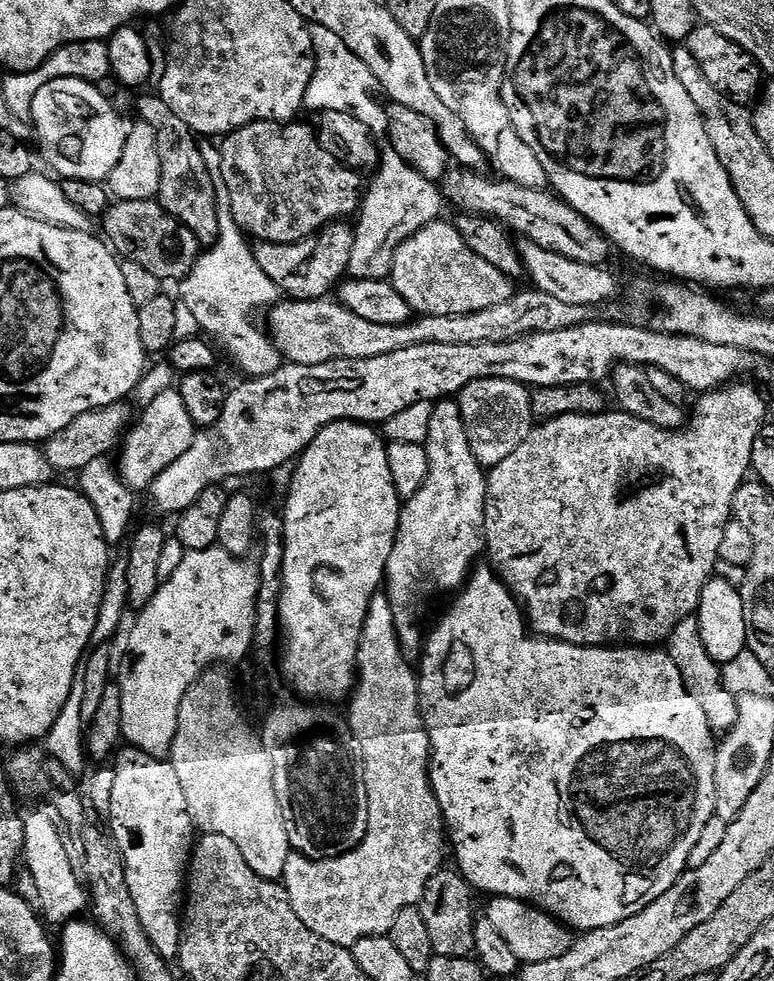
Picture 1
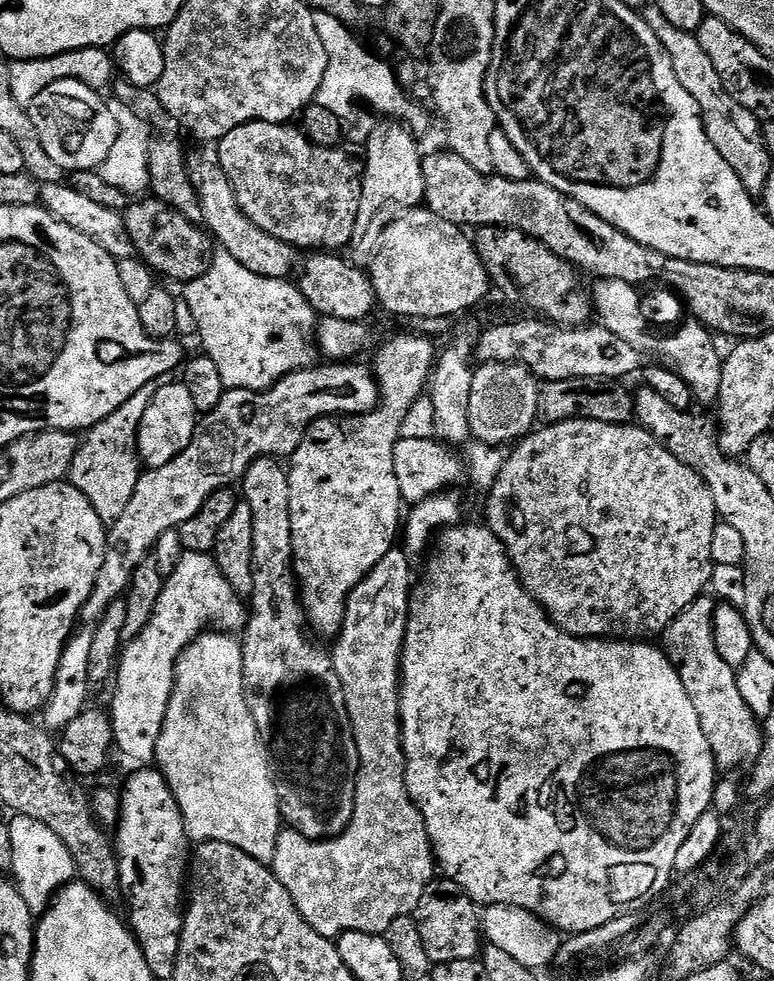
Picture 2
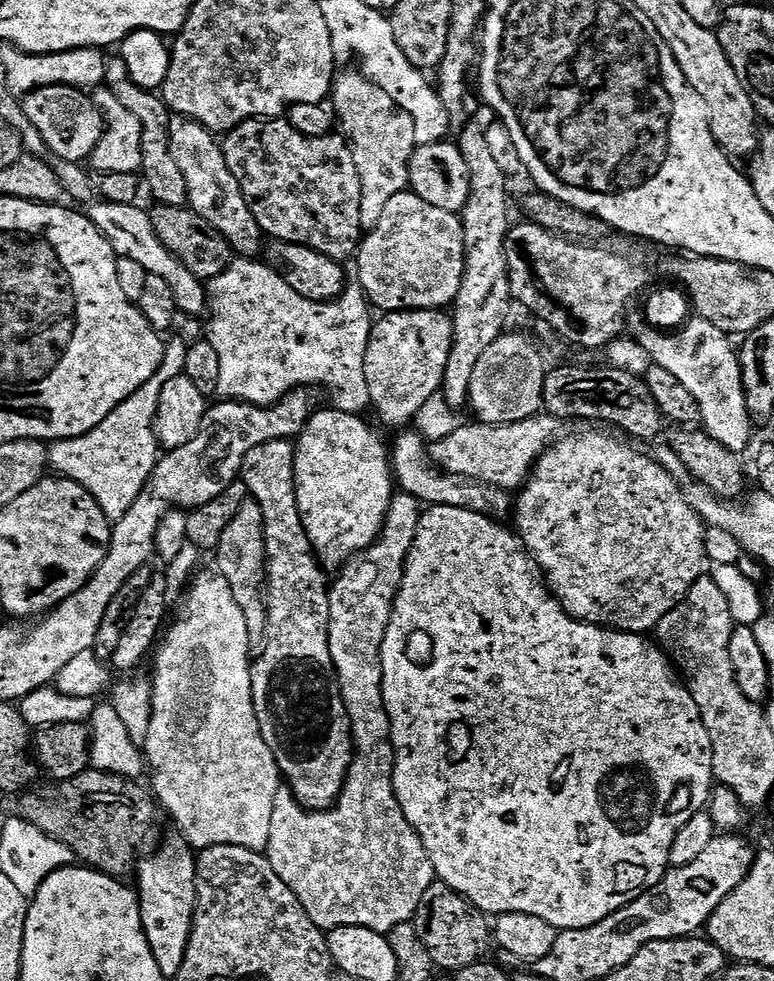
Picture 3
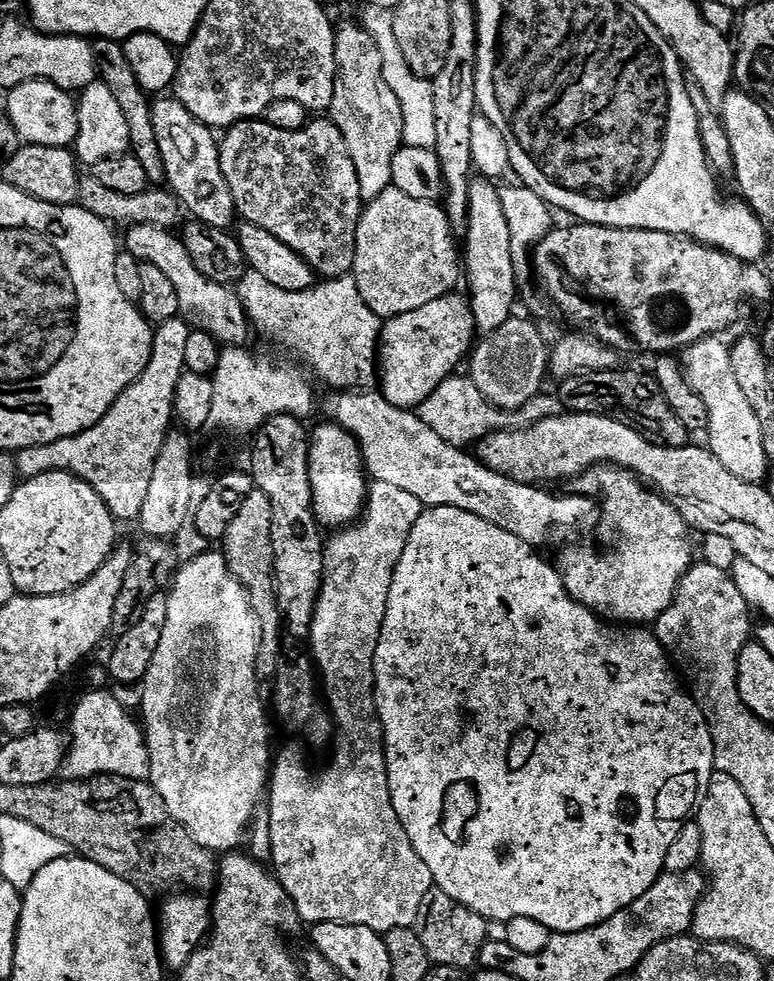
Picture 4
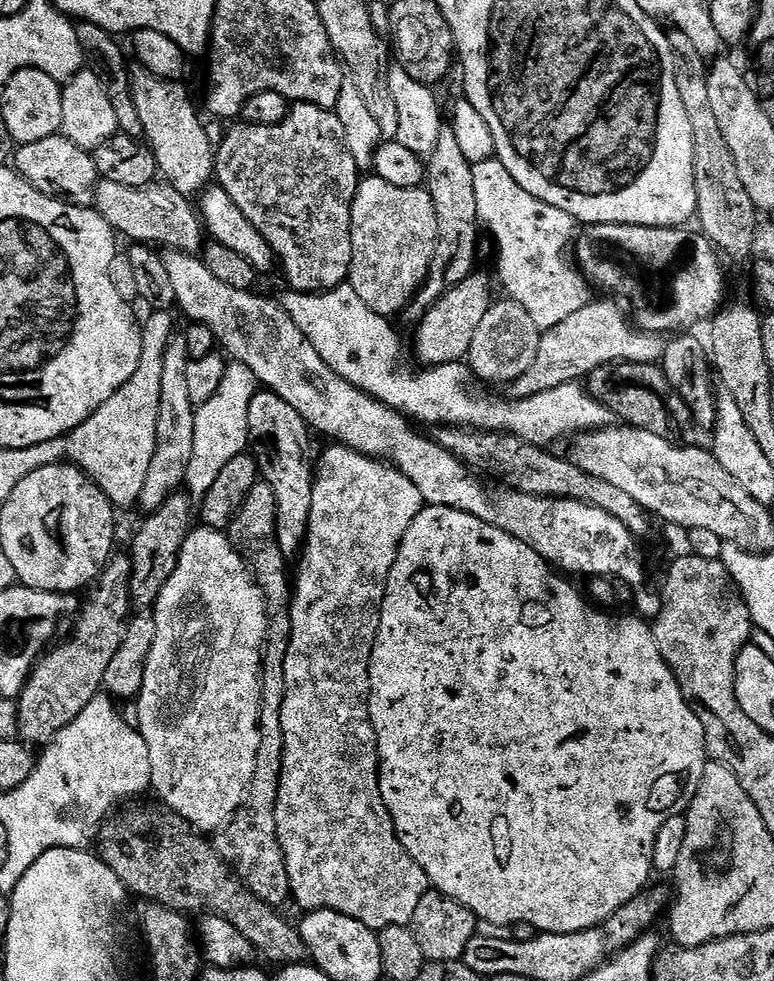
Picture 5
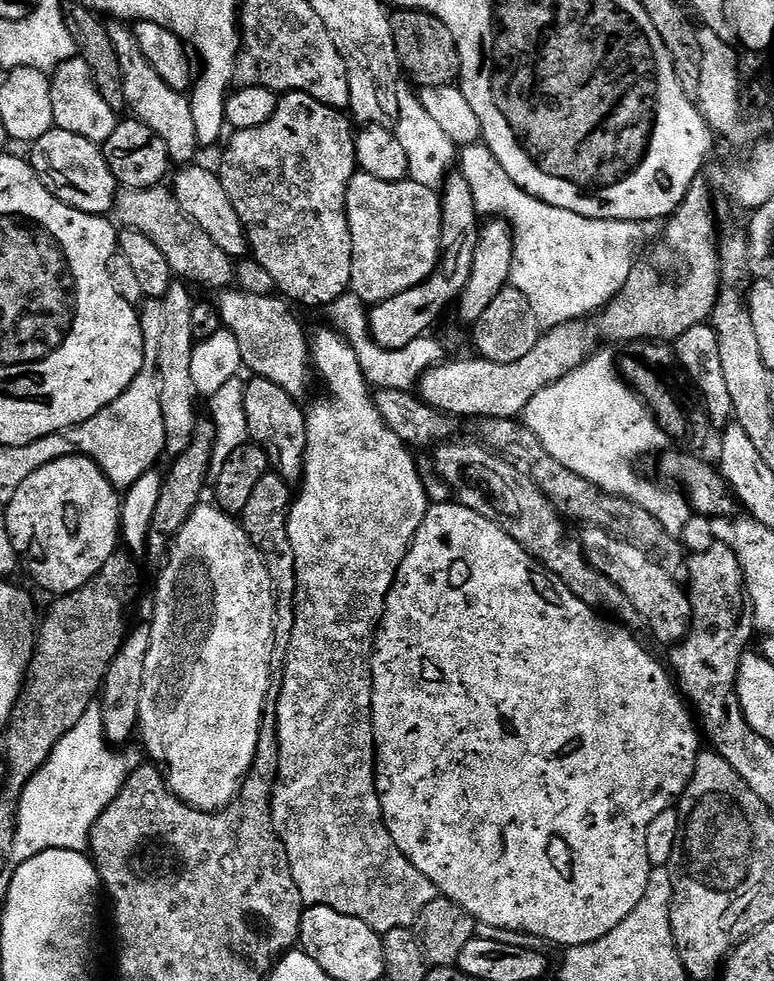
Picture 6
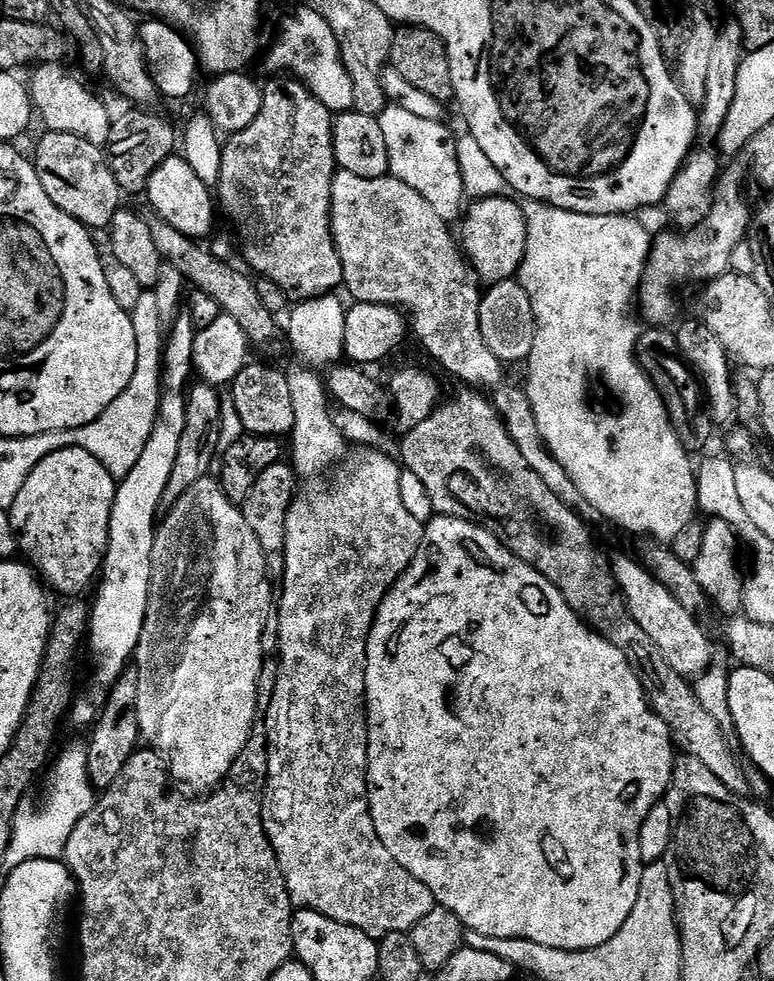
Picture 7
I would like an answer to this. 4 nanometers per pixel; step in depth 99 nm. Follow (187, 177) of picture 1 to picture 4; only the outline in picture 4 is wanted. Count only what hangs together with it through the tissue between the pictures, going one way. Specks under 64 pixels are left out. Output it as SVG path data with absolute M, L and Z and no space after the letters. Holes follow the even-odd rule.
M96 38L91 41L91 45L96 59L96 74L99 83L110 86L110 94L114 94L114 99L118 101L122 114L126 114L126 126L130 126L131 155L136 156L138 162L142 162L149 185L163 185L165 183L164 163L162 162L162 150L158 150L158 138L154 135L153 101L149 93L145 92L138 78L134 78L134 69L126 59L124 45L121 41Z

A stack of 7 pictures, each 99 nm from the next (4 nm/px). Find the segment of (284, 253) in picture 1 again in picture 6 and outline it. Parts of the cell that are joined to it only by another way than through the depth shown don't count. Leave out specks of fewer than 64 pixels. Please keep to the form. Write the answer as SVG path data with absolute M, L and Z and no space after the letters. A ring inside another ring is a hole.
M112 22L108 24L110 42L114 42L114 54L118 54L120 67L120 85L124 91L124 103L127 111L135 119L140 120L158 138L162 140L168 151L169 161L176 166L187 166L197 159L196 135L194 134L194 114L192 101L185 93L174 90L158 78L158 70L146 62L146 54L142 54L142 46L138 46L135 31L127 23Z

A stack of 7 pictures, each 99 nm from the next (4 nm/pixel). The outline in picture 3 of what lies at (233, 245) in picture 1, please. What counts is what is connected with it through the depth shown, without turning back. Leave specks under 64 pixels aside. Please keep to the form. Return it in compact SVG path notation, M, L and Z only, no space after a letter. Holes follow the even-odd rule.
M236 258L222 275L207 281L206 287L212 316L206 338L218 354L218 366L222 370L218 393L224 400L241 400L244 404L270 408L296 388L315 389L316 384L325 384L336 391L335 407L339 411L349 414L365 411L364 355L370 342L374 312L359 283L349 283L336 300L324 304L310 302L310 298L302 298L263 259Z

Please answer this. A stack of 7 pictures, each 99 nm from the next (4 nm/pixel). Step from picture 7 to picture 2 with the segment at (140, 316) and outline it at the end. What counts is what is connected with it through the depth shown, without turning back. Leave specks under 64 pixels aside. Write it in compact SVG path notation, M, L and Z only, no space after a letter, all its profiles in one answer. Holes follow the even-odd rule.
M147 384L134 394L114 414L110 414L101 424L96 424L87 433L86 439L81 443L76 451L74 462L70 466L67 479L98 510L98 518L106 526L110 526L115 520L126 511L126 505L130 502L130 497L134 495L134 486L138 486L140 474L142 471L142 461L140 451L136 448L136 439L138 438L138 426L142 426L142 414L146 414L146 406L156 393L156 384Z

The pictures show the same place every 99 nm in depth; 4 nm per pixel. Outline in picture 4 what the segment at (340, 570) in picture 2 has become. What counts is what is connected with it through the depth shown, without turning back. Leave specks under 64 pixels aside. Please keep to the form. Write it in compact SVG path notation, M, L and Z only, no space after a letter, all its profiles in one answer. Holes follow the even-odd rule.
M449 294L434 298L434 302L421 306L419 310L410 310L406 314L385 319L380 329L380 347L378 349L378 388L394 406L409 410L419 409L420 404L434 394L434 390L446 382L446 378L457 371L460 363L473 351L477 337L476 323L467 295ZM323 423L311 429L308 445L312 505L317 520L325 529L339 530L360 519L368 498L370 480L356 439L338 424Z

